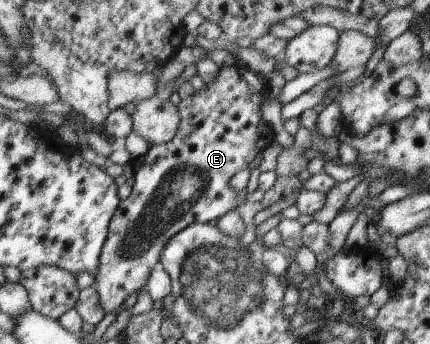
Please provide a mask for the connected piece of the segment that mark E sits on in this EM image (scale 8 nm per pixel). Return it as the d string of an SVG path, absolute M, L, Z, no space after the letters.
M237 62L229 67L219 67L214 80L207 81L192 97L178 103L179 125L176 134L167 143L150 146L149 151L140 157L131 181L132 191L118 205L110 219L93 281L98 303L105 314L118 308L132 292L143 288L150 271L159 262L160 251L168 239L194 222L208 223L240 205L238 192L230 187L233 175L246 168L258 153L274 142L271 125L264 123L260 117L261 100L267 96L264 76L253 73L244 63Z

